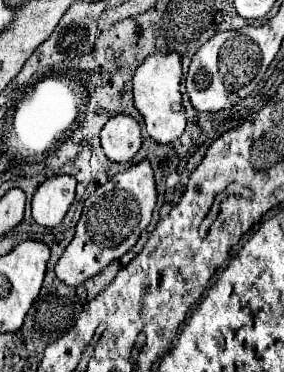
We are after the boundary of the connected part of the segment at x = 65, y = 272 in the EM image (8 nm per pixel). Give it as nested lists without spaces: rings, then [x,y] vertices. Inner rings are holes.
[[[142,160],[130,166],[126,172],[114,174],[106,184],[98,186],[86,200],[82,216],[76,224],[76,234],[64,254],[56,262],[56,278],[64,284],[78,286],[98,274],[110,262],[126,254],[138,240],[140,232],[146,230],[156,206],[156,184],[152,166],[148,160]]]

